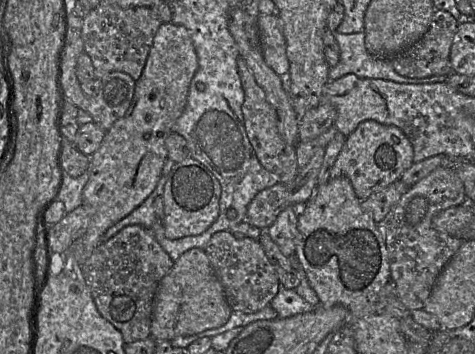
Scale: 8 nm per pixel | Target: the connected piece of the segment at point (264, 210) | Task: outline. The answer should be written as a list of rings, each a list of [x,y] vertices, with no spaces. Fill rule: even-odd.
[[[318,148],[291,182],[280,182],[258,192],[248,205],[246,221],[267,229],[286,207],[305,204],[317,186],[324,154],[325,148]]]

